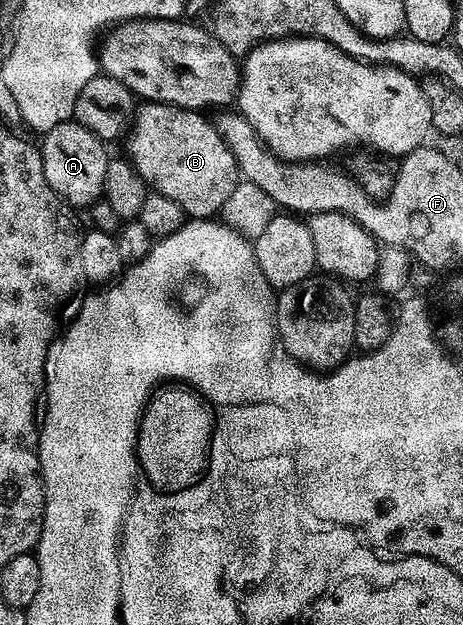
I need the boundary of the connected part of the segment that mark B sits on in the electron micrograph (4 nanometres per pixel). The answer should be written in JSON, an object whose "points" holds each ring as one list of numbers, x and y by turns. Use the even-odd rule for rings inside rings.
{"points":[[142,102,135,113,135,122,128,134,128,158,133,167,144,177,146,184,156,194,171,197,175,205,185,210,186,216,195,219,207,219,216,216,222,205,235,193,239,182,237,162,227,149,223,137,217,132,212,122,205,120,206,116,200,111,188,111,182,107,172,107,166,103]]}

